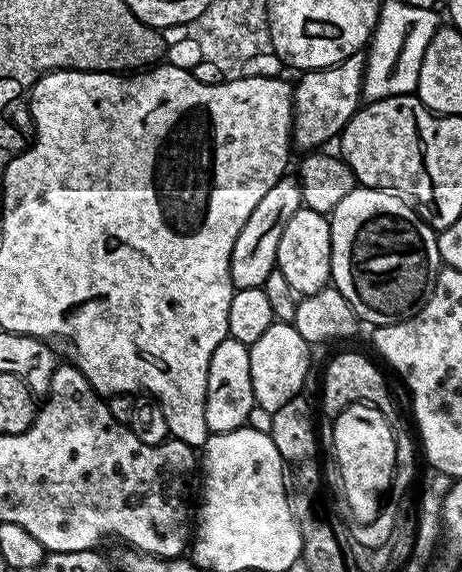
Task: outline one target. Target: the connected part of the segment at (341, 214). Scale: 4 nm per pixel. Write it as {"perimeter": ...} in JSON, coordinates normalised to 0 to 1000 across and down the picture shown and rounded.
{"perimeter":[[[773,325],[714,372],[716,495],[790,568],[883,559],[922,535],[939,507],[957,467],[944,421],[948,406],[898,367],[855,334]]]}

